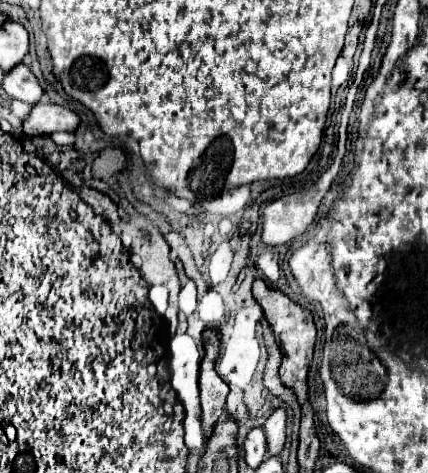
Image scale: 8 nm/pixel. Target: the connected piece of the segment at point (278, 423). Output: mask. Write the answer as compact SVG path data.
M285 408L275 410L263 424L265 436L267 436L267 456L279 456L285 444L285 424L287 424L287 412Z

